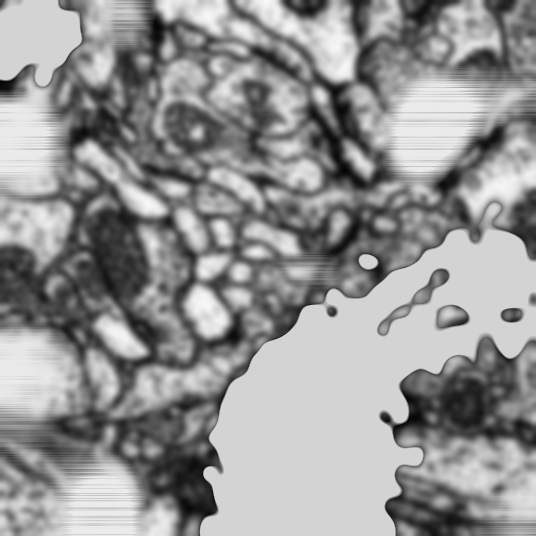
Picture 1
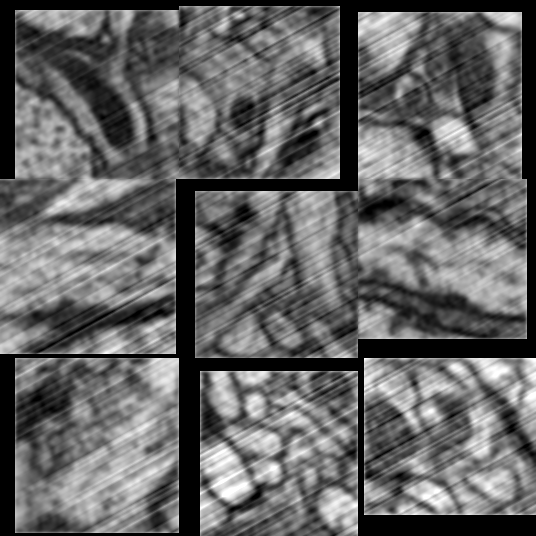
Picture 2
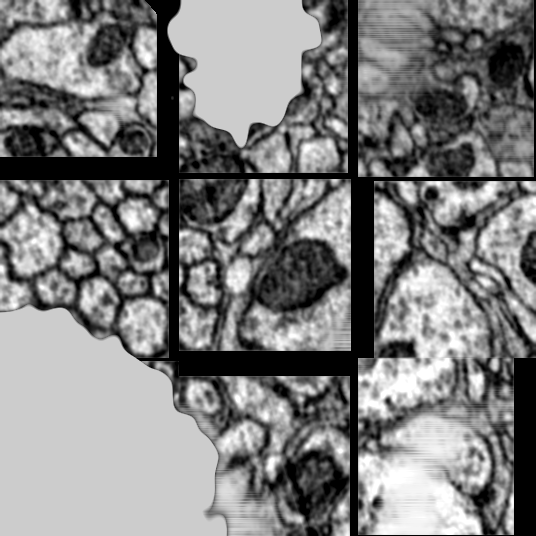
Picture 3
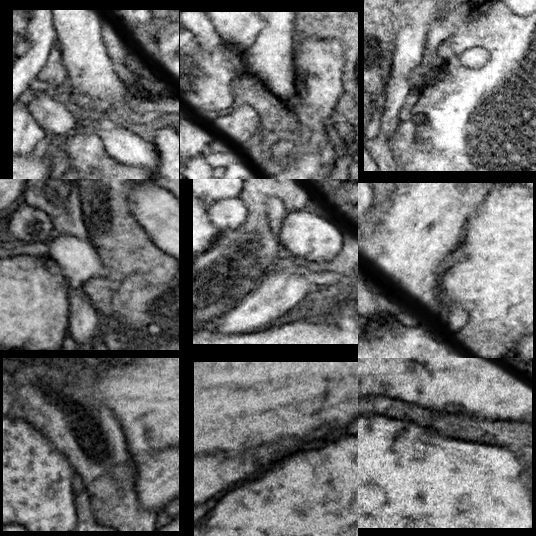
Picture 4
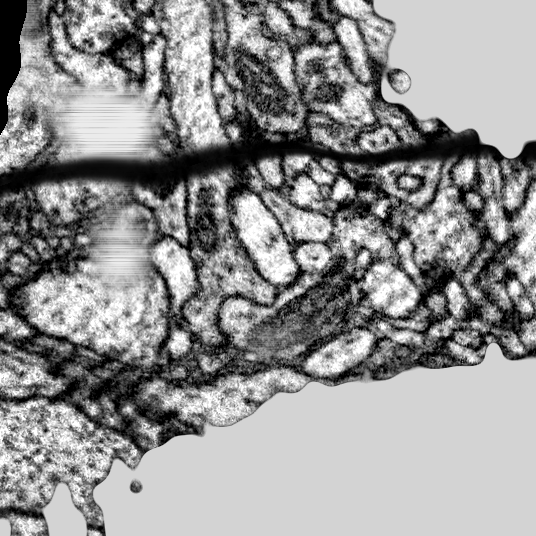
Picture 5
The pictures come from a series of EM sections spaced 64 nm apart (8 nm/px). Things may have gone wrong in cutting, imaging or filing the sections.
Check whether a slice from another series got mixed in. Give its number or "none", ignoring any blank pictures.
3

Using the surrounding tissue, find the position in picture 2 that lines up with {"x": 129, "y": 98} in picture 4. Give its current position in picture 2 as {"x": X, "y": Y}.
{"x": 357, "y": 325}

